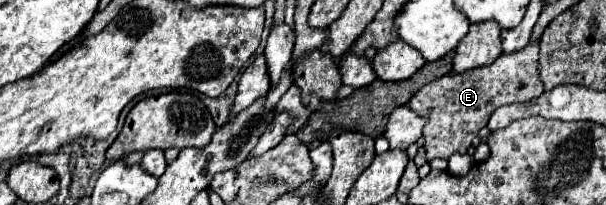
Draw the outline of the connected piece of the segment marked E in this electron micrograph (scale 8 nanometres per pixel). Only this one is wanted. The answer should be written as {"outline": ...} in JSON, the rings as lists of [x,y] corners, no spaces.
{"outline":[[[533,40],[523,50],[501,54],[487,68],[473,68],[463,74],[447,74],[429,82],[411,98],[409,106],[429,120],[423,130],[423,138],[427,158],[433,160],[449,158],[455,152],[465,154],[479,130],[487,126],[487,118],[491,118],[499,106],[533,100],[543,92],[543,82],[539,78],[539,42]]]}

